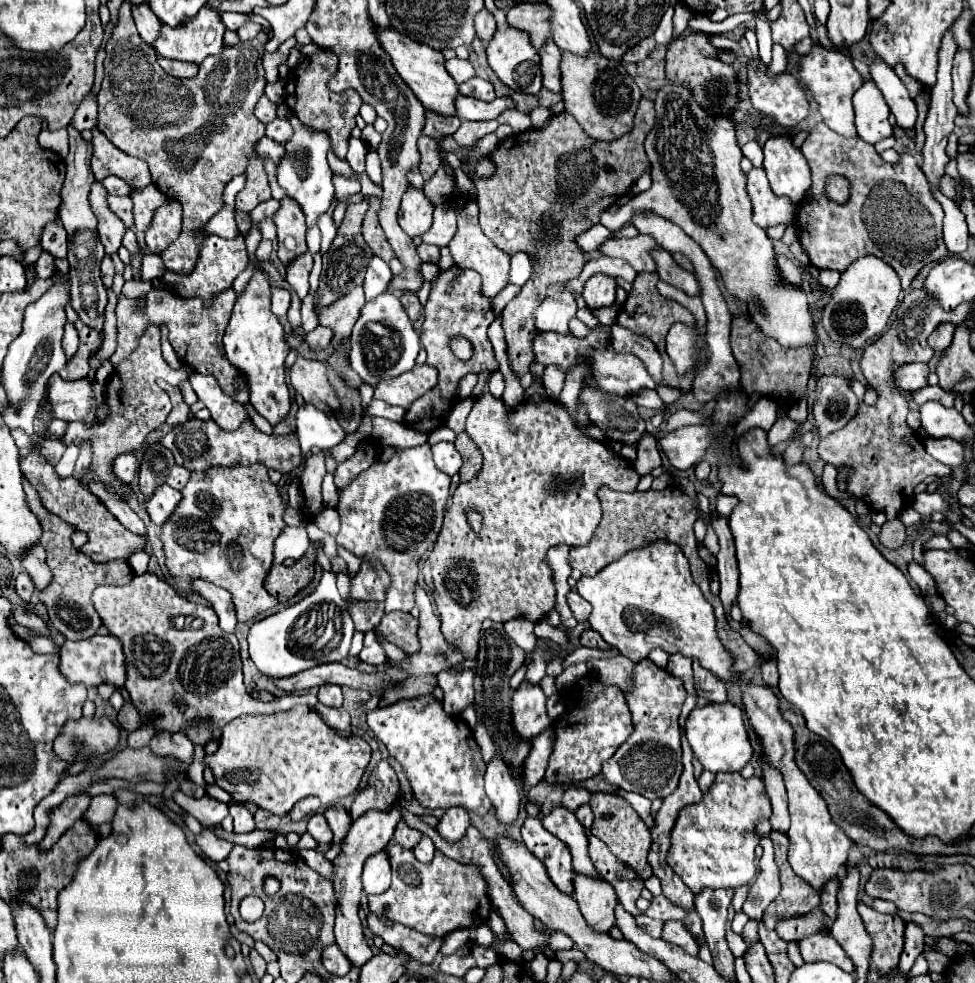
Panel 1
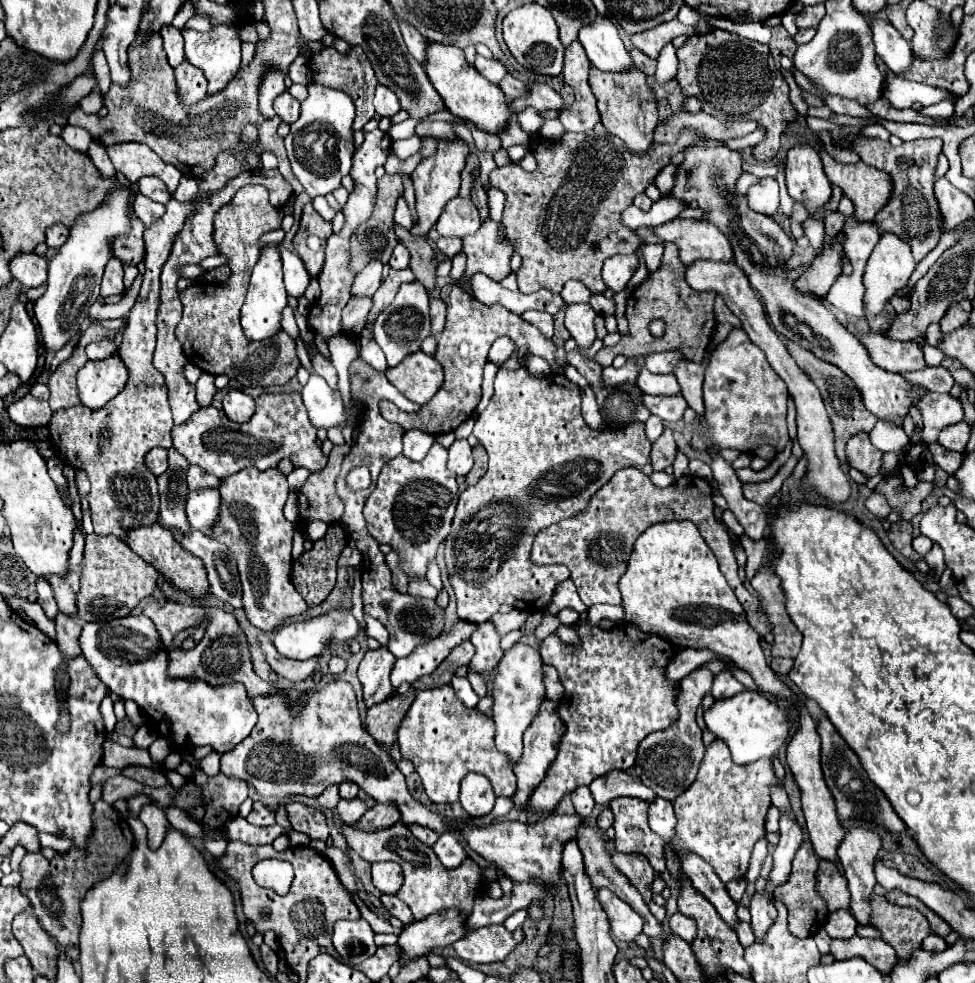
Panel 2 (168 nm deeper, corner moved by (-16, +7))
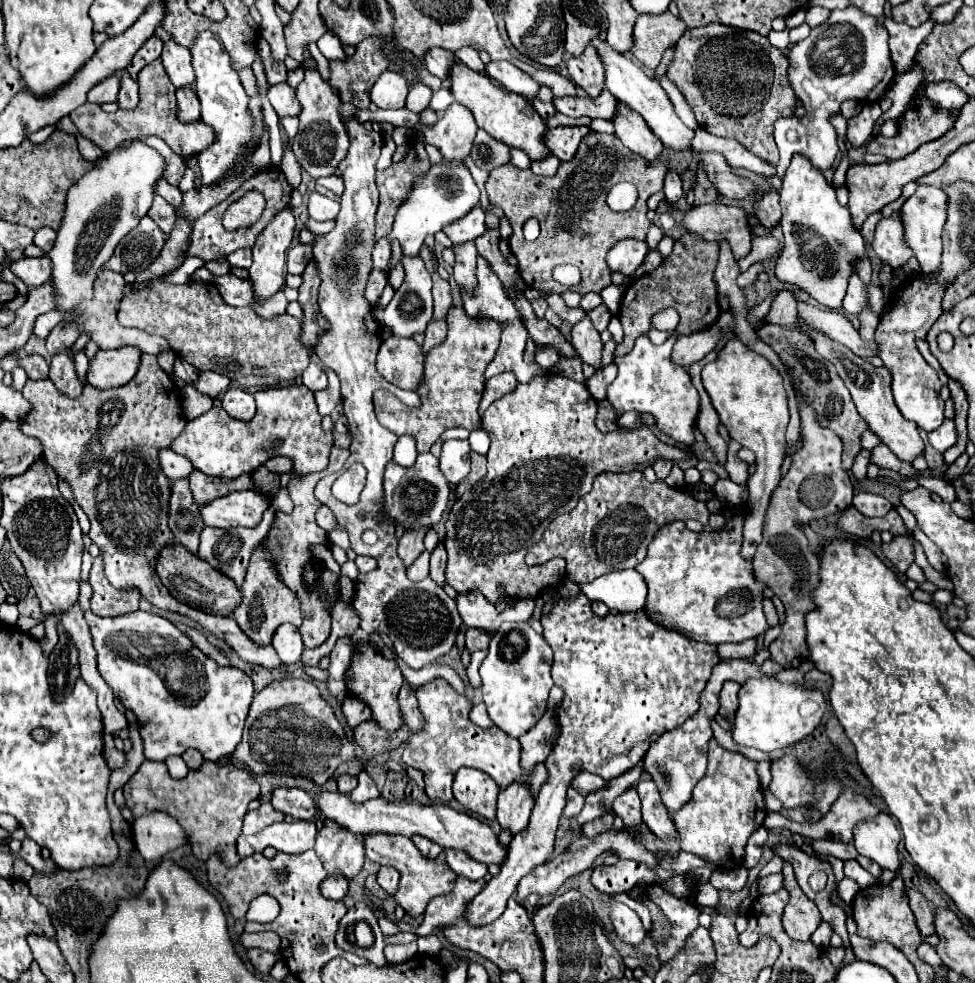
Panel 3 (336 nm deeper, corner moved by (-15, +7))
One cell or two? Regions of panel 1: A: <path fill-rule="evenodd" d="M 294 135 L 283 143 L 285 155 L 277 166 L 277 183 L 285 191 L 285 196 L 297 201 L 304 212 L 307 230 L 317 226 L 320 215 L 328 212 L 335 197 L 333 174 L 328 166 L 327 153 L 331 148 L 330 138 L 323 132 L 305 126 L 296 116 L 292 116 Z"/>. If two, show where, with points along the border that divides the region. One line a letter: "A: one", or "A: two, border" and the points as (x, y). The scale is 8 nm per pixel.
A: one

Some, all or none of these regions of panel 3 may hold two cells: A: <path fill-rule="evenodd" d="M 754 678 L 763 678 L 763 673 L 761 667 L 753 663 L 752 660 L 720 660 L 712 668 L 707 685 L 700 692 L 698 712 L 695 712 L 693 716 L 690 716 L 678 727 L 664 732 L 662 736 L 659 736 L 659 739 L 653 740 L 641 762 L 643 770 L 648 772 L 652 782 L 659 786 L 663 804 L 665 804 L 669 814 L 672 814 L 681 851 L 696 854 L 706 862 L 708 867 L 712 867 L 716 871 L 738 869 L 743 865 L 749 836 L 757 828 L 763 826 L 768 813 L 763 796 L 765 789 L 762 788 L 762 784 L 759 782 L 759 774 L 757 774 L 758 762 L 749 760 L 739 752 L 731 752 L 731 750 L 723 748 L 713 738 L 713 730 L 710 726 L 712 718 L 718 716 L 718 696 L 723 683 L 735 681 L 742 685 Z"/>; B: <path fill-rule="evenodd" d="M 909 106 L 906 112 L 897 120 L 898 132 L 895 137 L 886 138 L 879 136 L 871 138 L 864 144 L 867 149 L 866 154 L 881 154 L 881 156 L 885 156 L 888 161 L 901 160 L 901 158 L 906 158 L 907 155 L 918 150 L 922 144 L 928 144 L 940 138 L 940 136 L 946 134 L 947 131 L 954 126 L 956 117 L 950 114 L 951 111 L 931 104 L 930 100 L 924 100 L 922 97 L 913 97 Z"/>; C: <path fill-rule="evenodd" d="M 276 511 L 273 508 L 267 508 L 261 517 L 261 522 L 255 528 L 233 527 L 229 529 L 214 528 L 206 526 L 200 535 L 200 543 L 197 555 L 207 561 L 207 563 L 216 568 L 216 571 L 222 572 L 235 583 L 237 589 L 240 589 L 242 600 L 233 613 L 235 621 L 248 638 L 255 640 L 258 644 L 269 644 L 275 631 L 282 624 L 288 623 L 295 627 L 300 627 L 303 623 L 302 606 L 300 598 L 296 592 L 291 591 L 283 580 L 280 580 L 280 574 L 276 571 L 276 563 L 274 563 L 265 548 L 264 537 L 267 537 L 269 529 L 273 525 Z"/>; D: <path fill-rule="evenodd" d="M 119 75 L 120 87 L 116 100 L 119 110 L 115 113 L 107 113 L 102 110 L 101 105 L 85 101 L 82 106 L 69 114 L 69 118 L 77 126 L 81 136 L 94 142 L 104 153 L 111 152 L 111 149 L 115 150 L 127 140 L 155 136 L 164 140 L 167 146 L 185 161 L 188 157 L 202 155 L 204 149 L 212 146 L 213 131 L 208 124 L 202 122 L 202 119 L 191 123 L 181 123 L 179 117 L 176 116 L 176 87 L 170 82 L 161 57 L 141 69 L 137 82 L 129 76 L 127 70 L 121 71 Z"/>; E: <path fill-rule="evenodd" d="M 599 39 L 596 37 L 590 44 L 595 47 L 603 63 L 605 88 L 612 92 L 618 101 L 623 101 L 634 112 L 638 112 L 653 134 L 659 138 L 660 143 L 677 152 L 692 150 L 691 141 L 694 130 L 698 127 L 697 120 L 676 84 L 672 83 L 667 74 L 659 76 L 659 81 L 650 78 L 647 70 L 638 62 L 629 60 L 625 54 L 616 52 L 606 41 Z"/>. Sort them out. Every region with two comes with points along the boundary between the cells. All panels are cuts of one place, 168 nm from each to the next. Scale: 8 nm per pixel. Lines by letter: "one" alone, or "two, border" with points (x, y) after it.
A: two, border (712, 736), (707, 746), (707, 764), (704, 774), (692, 787), (690, 798), (672, 814)
B: one
C: two, border (262, 542), (259, 542), (251, 551), (240, 589)
D: two, border (137, 81), (137, 103), (131, 108), (119, 109)
E: two, border (658, 81), (676, 115), (693, 131)

